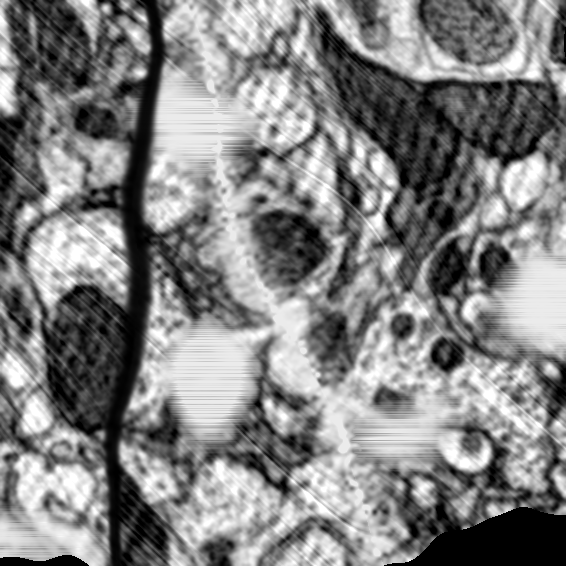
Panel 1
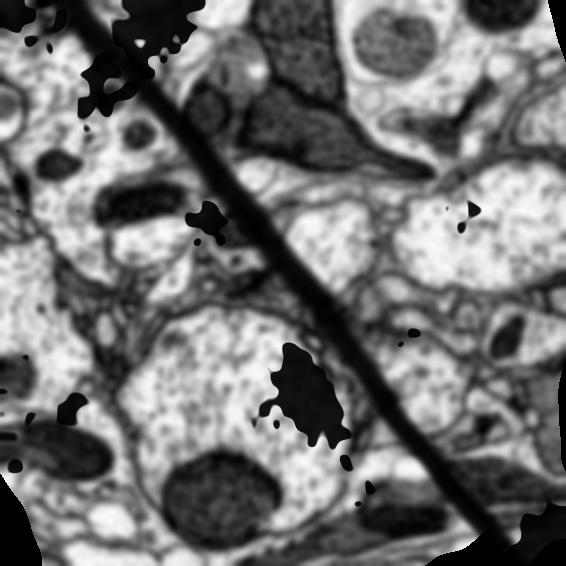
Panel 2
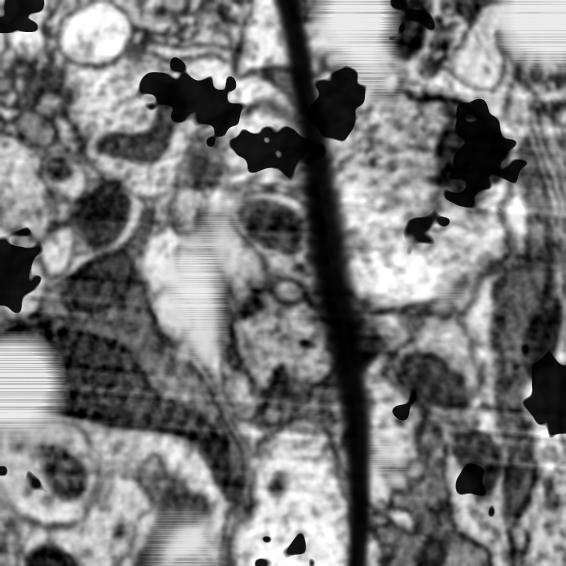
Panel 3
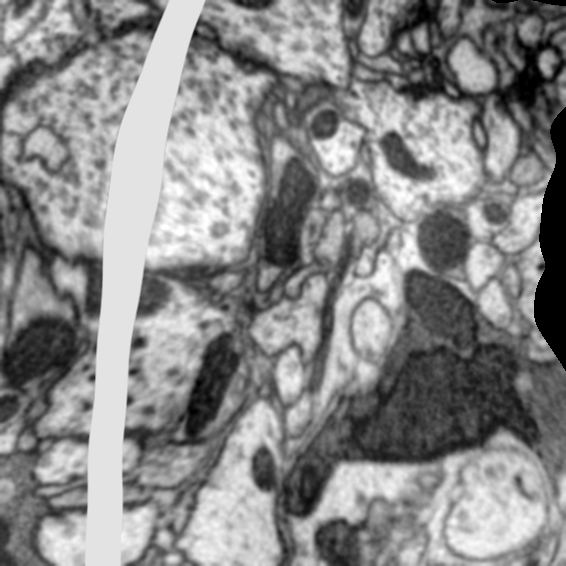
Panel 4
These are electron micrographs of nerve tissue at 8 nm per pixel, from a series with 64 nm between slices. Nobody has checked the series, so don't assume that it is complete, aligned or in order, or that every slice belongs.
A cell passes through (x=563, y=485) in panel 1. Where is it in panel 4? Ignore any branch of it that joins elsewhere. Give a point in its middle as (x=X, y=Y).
(x=546, y=61)

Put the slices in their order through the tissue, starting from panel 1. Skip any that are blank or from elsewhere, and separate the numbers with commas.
1, 2, 3, 4

